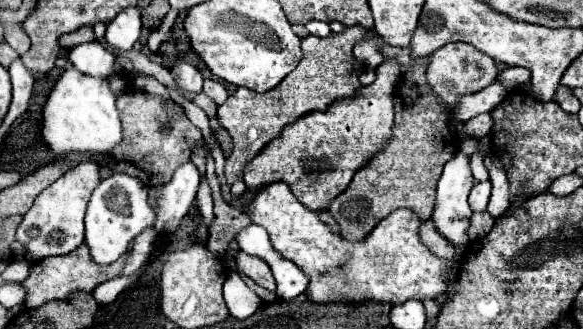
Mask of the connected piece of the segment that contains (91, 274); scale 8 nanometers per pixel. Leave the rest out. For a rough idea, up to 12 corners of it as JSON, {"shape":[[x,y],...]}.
{"shape":[[81,244],[31,264],[25,306],[91,294],[119,276],[129,250],[97,266]]}

